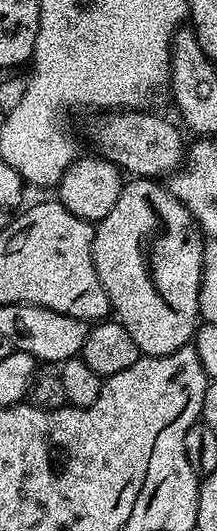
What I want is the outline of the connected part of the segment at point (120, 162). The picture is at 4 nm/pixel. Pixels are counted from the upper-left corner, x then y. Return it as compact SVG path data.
M118 109L105 111L93 121L89 133L98 154L134 178L161 179L172 174L182 164L187 152L181 142L182 130L165 117L156 117L145 109Z

